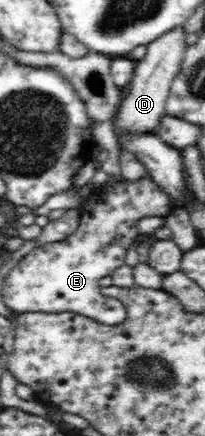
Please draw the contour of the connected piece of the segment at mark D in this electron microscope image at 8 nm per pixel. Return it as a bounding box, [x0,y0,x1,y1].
[113,24,186,151]

